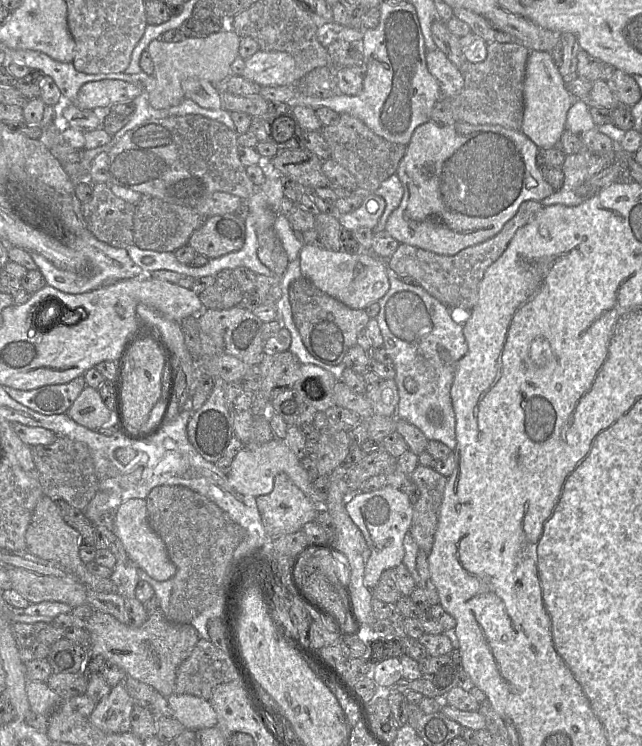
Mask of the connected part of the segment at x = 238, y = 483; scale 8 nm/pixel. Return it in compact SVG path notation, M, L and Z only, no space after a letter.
M274 438L264 444L244 444L242 449L233 458L228 482L237 492L258 497L269 494L274 486L274 478L279 473L285 473L317 506L325 504L325 493L319 492L310 481L308 473L302 467L300 459L293 453L284 440Z

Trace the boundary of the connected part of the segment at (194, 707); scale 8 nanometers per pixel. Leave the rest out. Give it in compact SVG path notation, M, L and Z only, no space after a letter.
M175 693L167 699L173 717L186 729L202 730L217 725L217 714L208 700L194 695Z

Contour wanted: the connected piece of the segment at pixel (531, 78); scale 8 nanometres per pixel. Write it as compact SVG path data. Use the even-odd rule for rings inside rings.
M531 50L527 59L524 79L524 115L521 131L539 149L550 149L559 144L566 129L568 110L574 98L568 91L550 52Z

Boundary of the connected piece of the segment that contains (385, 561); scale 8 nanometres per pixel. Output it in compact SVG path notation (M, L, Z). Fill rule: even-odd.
M386 485L372 492L351 494L346 510L370 549L370 556L364 569L364 585L372 591L383 571L403 563L403 540L412 522L411 499L402 490Z

